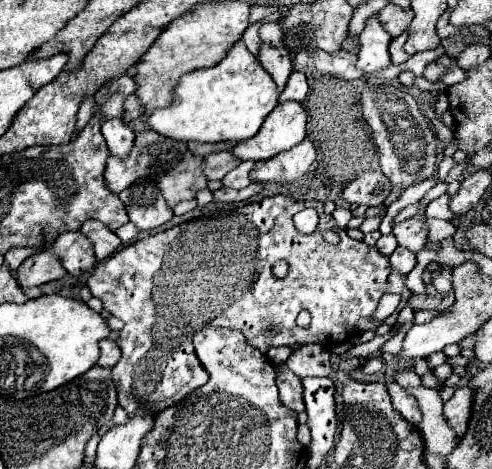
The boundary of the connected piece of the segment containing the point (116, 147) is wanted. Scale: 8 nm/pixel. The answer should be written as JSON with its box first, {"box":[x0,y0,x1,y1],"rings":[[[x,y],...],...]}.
{"box":[102,118,134,158],"rings":[[[112,118],[102,124],[102,134],[106,138],[108,150],[114,156],[126,158],[132,144],[134,144],[134,130],[128,126],[126,120],[122,118]]]}

